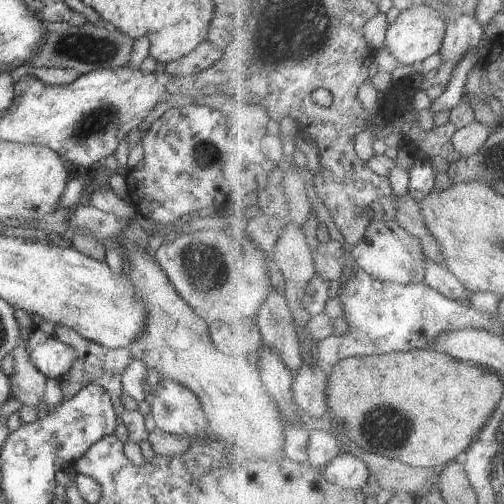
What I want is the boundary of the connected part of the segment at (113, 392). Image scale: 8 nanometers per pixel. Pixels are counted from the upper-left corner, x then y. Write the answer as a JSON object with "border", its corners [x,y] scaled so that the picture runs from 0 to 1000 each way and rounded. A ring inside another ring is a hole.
{"border":[[[97,645],[89,651],[95,663],[107,665],[127,683],[147,688],[153,698],[151,718],[147,718],[135,742],[117,752],[119,766],[123,766],[123,778],[127,778],[125,794],[139,794],[139,788],[155,782],[155,778],[159,778],[159,774],[163,774],[171,764],[190,760],[194,766],[206,770],[206,774],[212,774],[214,782],[218,782],[220,796],[224,798],[230,815],[230,825],[246,821],[246,813],[250,813],[250,810],[246,810],[246,802],[242,802],[240,796],[244,782],[242,742],[246,742],[246,734],[254,730],[254,722],[258,722],[262,714],[258,690],[210,690],[192,679],[183,679],[181,675],[163,671],[155,659],[147,659],[139,649],[131,647]]]}

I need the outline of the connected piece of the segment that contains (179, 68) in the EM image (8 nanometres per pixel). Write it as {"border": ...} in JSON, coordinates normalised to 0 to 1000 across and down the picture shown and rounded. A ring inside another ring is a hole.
{"border":[[[409,79],[393,87],[381,103],[361,109],[353,119],[329,125],[327,145],[343,153],[393,147],[433,125],[442,111],[442,97],[429,95]]]}

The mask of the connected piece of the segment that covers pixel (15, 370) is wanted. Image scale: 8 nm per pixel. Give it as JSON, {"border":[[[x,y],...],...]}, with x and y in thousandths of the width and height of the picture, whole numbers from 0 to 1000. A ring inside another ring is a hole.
{"border":[[[44,659],[40,683],[22,694],[28,706],[28,722],[18,744],[24,770],[28,770],[24,784],[48,806],[67,806],[67,810],[77,810],[81,821],[95,821],[99,810],[91,813],[87,802],[79,806],[91,782],[95,752],[67,726],[58,694],[52,690],[52,679],[56,679],[56,665]]]}

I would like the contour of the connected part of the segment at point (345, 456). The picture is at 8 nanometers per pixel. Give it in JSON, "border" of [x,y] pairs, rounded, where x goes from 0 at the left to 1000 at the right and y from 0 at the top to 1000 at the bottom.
{"border":[[[675,899],[667,913],[649,921],[645,944],[655,956],[685,970],[716,970],[730,960],[734,923],[702,899]]]}

